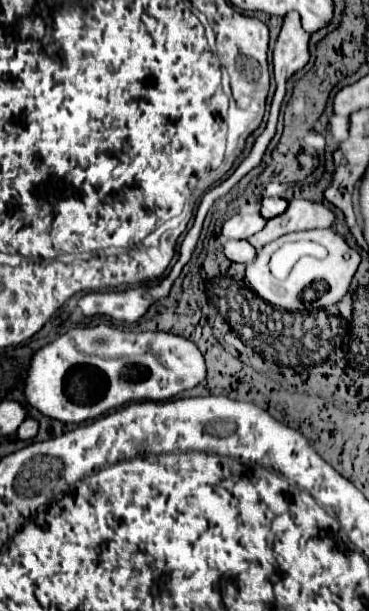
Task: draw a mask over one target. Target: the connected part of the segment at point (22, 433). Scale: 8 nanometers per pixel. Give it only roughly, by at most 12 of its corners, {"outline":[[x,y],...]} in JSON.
{"outline":[[26,421],[18,427],[18,439],[34,439],[38,421]]}

